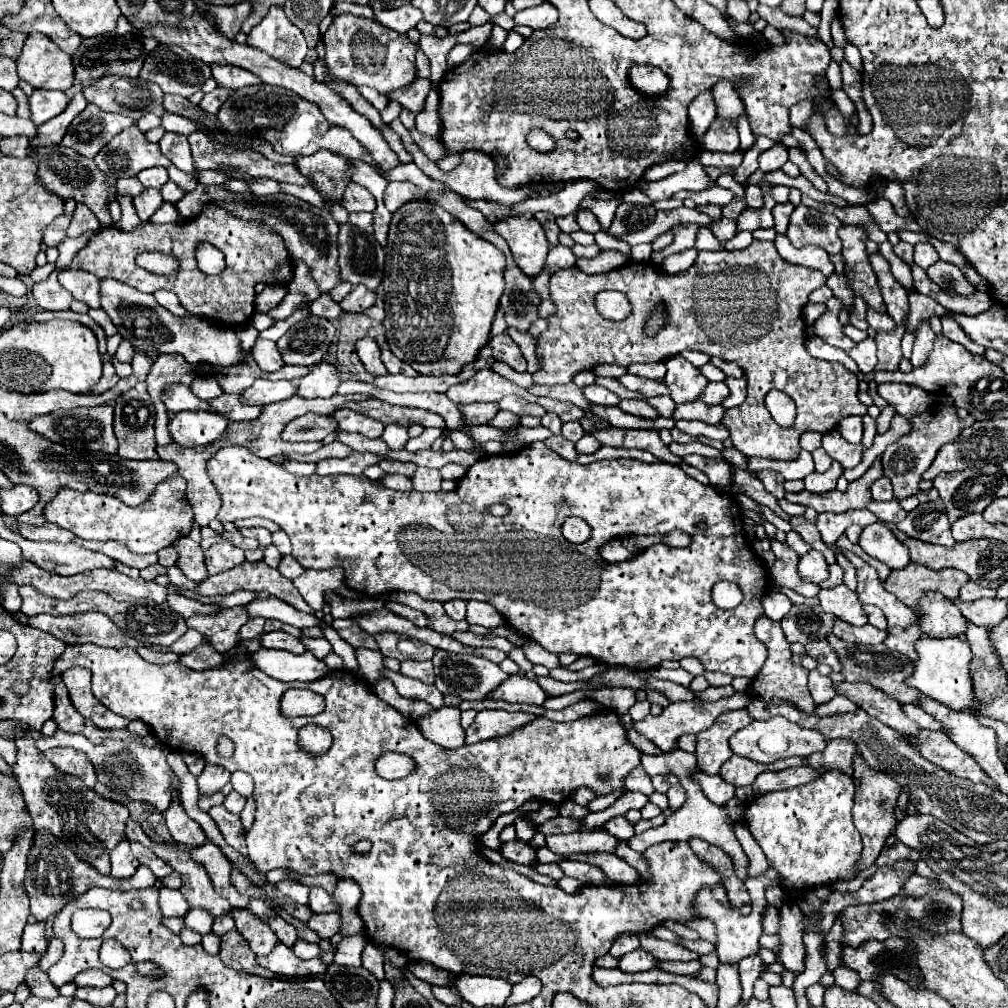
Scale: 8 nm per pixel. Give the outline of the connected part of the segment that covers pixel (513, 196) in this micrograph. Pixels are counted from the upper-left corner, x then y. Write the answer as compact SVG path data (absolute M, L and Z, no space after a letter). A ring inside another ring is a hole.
M400 119L392 121L392 123L390 123L390 129L400 135L400 139L402 139L402 143L404 143L406 151L414 157L414 163L422 169L422 173L424 173L426 177L430 177L430 179L434 179L434 181L440 181L440 183L446 183L448 189L452 189L452 191L464 195L464 199L470 199L470 201L484 199L484 201L496 201L496 203L510 205L510 203L516 203L516 201L524 201L524 199L528 199L528 197L532 195L532 187L528 187L528 185L518 187L518 189L506 189L506 187L498 185L496 179L494 179L494 161L492 161L486 153L482 153L482 151L466 151L466 153L462 153L462 163L460 163L454 171L444 173L444 171L440 171L440 169L434 165L434 161L430 161L430 159L420 151L420 147L412 141L408 129L402 125Z

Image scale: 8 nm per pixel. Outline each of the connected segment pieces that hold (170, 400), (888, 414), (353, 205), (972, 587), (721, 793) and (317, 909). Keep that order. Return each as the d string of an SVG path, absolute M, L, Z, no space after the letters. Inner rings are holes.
M174 383L166 385L162 391L162 403L166 405L166 411L180 413L180 411L212 411L210 405L202 399L198 399L188 385Z
M888 405L886 409L882 409L880 417L876 419L880 433L886 433L886 431L890 429L890 423L892 423L892 417L894 417L894 415L896 415L896 409L892 409L892 405Z
M350 183L344 195L342 205L352 213L352 211L374 211L376 209L376 201L372 197L372 193L356 183Z
M968 581L968 583L962 585L962 589L960 589L962 601L974 601L974 599L980 599L980 597L996 597L996 591L988 589L988 587L980 587L974 581Z
M698 772L693 775L700 785L700 789L704 791L704 795L716 803L716 805L724 805L728 799L734 797L734 791L732 785L728 785L726 781L720 781L720 775L706 775L706 773Z
M312 887L308 905L314 913L326 913L326 911L336 911L338 909L334 897L324 887Z

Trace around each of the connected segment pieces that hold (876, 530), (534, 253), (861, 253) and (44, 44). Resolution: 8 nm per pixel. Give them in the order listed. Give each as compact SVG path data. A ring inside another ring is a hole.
M876 521L860 533L858 545L874 559L886 563L890 569L904 569L910 563L908 547L896 539L896 535L882 523Z
M514 215L500 219L498 223L494 223L494 231L508 241L516 265L528 277L540 273L546 261L548 241L542 225L534 217Z
M842 225L838 237L842 239L842 255L846 259L846 273L848 283L854 289L856 295L862 295L868 303L868 307L876 311L884 311L882 293L878 287L878 279L872 271L872 265L868 261L866 253L866 229L860 225Z
M32 33L24 41L24 49L16 59L20 79L36 89L66 91L74 81L72 57L56 49L52 39L42 33Z

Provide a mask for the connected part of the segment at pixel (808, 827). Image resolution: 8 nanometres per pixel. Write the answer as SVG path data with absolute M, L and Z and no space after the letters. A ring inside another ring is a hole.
M828 771L812 783L758 795L756 801L746 805L744 817L770 865L780 871L784 887L792 893L802 893L804 889L856 877L862 845L860 833L852 823L852 805L852 777Z

